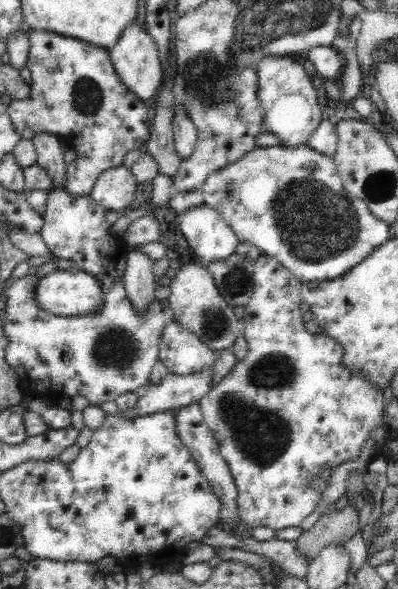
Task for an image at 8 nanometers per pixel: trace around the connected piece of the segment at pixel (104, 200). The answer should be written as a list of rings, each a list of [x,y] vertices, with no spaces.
[[[120,165],[98,176],[90,196],[104,210],[129,210],[136,192],[136,179],[130,168]]]

